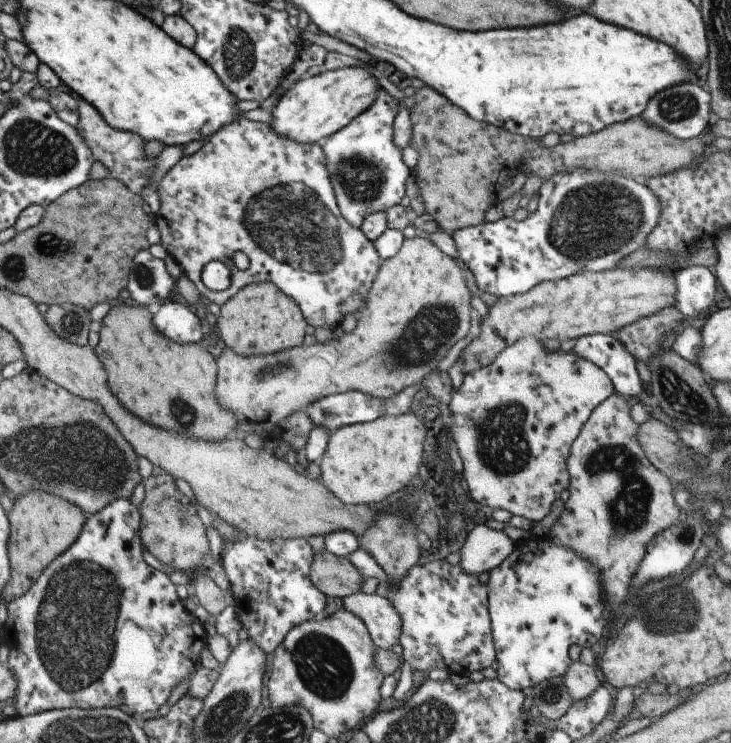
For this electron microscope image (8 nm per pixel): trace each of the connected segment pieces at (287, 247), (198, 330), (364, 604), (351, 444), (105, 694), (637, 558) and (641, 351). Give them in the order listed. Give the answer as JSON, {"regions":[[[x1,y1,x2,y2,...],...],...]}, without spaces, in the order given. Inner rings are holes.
{"regions":[[[240,119,233,123,228,123,222,130,215,132,210,137,210,140,205,142,197,152,191,155,184,155,168,172,163,174,157,191,160,208,154,220,154,226,159,228,161,244,166,248,167,254,172,256,179,264,184,275,194,283,198,292,202,296,206,296,211,303,222,306,241,288,252,283,274,283,285,295,291,296,296,301,307,324,315,328,328,327,330,330,341,324,348,314,354,314,357,317,364,308,382,259,379,257,374,243,366,238,366,235,359,227,352,226,343,219,325,163,325,154,319,143,313,145,300,144,282,137,268,123],[235,252,244,252,248,256,250,266,247,270,238,270,234,265,232,255],[210,261,223,262,231,270,231,285,228,288,221,291,213,291,202,282,201,274,203,268]],[[168,298,154,309,153,323,164,336,178,344,194,344,206,341,202,323,196,313,180,298]],[[358,591,343,598,343,606,364,621,376,647,390,649,399,644,401,618,390,600]],[[408,412,398,416,384,415,367,423,337,428,331,434,324,456,318,462,321,481,344,504,367,505,382,502,406,488,422,467,426,426]],[[118,499,100,512,89,515,82,527,80,536,72,546,68,547,56,560,53,560,35,580,34,584,19,597,10,601,7,609,6,644,10,646,10,653,6,665,11,668,18,679,15,692,17,715,26,716,41,713,50,709,99,709,100,707,116,707,125,714,146,714,158,710,166,703,172,689,189,674,202,667,200,654,207,646,207,633,199,620,190,614,182,605,182,600,176,593,176,585,170,581,168,575,149,566,142,557,142,541,139,533,141,525,141,511,132,505,128,499]],[[613,392,601,402,590,415,580,434,572,443,567,458,570,475,570,496,565,502,565,511,551,527,549,539,558,546,573,550,587,559,601,573,601,588,609,604,620,609,625,606,631,589,631,580,646,554,646,546,657,534,676,525,683,512,674,503,674,482,663,475,647,458,637,440,640,426,630,415,626,397]],[[675,306,666,307,652,316,643,318,610,334,618,337,637,361,643,360,649,364,653,359,653,354,660,350,664,341,662,334,675,330,684,320,684,316]]]}

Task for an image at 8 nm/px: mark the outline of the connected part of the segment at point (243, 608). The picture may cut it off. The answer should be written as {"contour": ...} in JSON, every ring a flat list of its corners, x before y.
{"contour":[[242,533,240,542,225,542,222,566,229,582,227,589,233,592,238,614,237,619,248,630,249,638,252,639,267,655,272,654,291,628,298,626,304,621,314,619,316,614,321,614,326,606,327,596,314,586,311,581,311,564,315,551,306,539,283,539,273,538,260,540,255,536]]}

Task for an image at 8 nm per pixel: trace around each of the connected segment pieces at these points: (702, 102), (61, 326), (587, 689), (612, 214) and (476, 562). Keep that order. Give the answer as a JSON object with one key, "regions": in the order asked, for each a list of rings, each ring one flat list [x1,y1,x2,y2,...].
{"regions":[[[688,82,667,88,651,98,640,118,649,125,669,132,679,139,688,140,709,133,711,94,701,82]],[[72,303,49,305,44,316,50,328,60,338,78,346,88,345,88,333,92,320,90,311,87,311,83,306]],[[580,659,572,661,567,666,563,681,568,687,573,704,590,696,599,686,596,670,592,665,585,664]],[[582,167,574,169,573,171,562,171,553,174,541,184,538,193,539,198,536,212,529,214,524,220,517,221,513,216,504,217,497,222,484,222,475,227,457,230,452,235,458,252,460,253,459,258,466,263,466,266,468,266,472,271,472,274,474,274,474,280,476,280,480,290,495,294,497,297,511,297,528,292,532,287,546,281,556,282,557,280,562,280,581,272,598,272,614,269,620,264,622,258,630,256,630,254,632,254,634,250,638,250,638,248,644,248,647,236,652,232,653,228,658,226,659,218,661,217,661,202,659,196,655,195,655,192,651,191,651,188,647,187,644,183,639,183,630,177,623,177,600,171,591,171,583,169]],[[481,521,465,537,459,565,471,575,494,570,515,547,503,530,492,529]]]}

